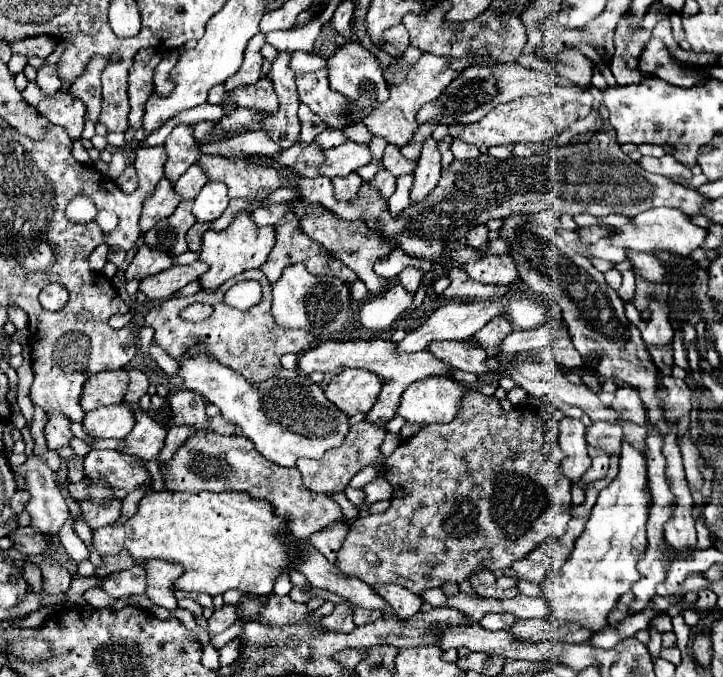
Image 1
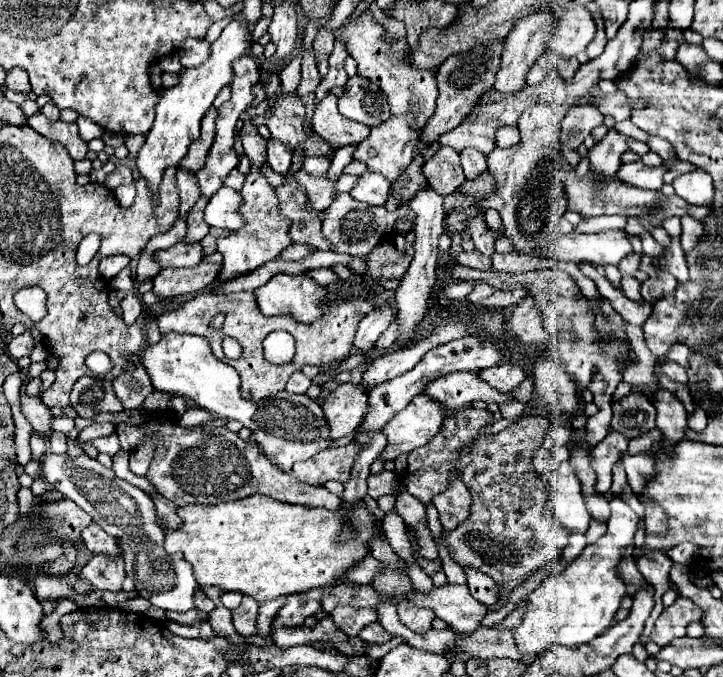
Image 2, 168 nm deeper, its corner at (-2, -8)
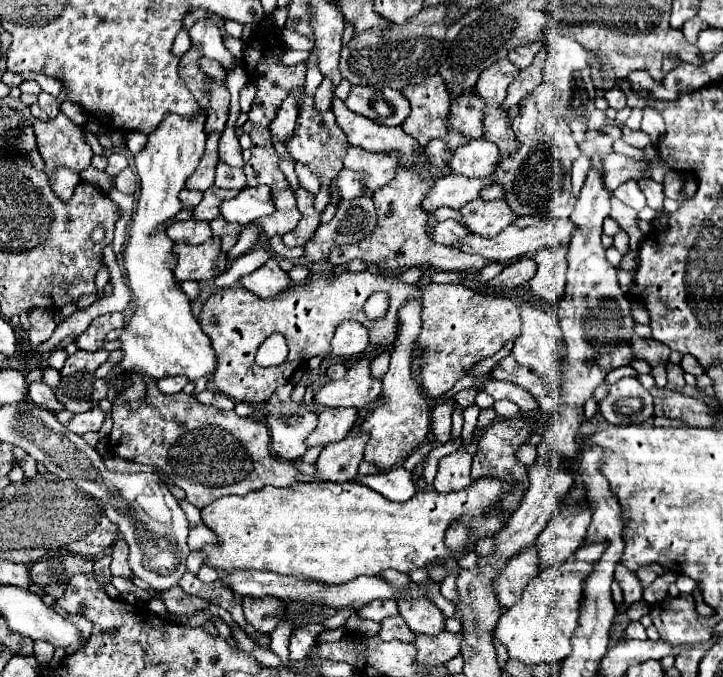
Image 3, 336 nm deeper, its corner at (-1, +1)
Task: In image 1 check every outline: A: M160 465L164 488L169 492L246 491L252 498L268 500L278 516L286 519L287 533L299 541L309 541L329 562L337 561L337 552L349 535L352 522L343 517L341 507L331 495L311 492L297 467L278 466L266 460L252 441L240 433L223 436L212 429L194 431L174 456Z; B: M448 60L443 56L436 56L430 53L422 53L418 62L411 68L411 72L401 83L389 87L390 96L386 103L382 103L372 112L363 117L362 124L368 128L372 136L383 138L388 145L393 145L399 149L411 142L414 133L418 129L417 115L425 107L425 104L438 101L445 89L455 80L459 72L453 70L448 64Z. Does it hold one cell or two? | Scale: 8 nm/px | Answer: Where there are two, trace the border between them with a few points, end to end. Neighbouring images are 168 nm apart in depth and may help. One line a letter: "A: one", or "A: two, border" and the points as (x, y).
A: two, border (343, 518), (339, 518), (326, 527), (314, 531), (307, 540)
B: one

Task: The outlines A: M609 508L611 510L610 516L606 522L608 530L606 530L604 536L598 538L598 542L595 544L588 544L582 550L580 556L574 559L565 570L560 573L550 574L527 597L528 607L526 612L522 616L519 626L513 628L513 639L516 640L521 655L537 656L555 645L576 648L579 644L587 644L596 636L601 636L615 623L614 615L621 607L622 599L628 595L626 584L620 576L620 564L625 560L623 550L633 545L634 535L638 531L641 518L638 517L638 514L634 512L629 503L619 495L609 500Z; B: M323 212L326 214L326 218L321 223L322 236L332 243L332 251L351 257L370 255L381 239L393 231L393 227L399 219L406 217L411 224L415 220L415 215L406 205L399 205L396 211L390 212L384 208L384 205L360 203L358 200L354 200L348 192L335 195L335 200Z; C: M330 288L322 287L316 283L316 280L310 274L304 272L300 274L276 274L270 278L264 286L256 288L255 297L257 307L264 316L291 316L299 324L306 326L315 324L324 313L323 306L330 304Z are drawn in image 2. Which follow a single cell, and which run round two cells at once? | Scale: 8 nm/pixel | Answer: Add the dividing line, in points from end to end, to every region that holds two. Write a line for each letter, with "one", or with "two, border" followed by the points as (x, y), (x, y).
A: one
B: one
C: one

